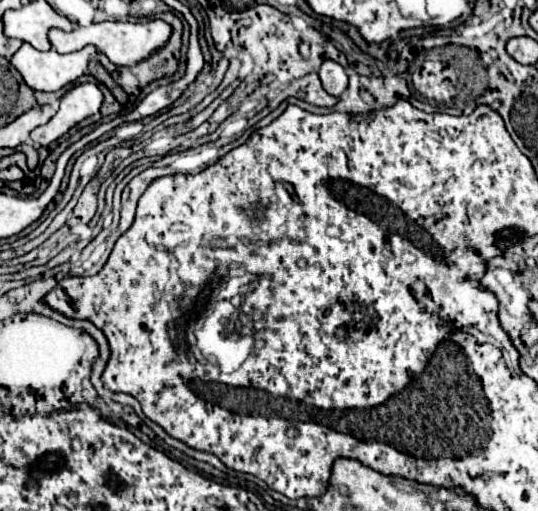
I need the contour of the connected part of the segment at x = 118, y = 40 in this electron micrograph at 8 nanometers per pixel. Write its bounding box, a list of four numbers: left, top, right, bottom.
[49,20,171,66]

